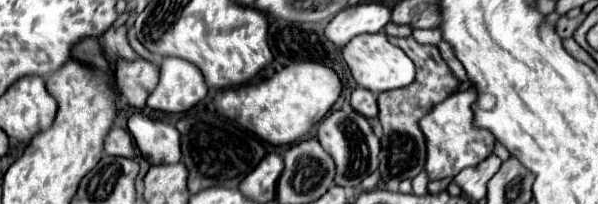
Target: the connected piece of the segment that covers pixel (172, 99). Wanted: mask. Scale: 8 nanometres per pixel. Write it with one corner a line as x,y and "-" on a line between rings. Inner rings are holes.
165,57
161,61
161,79
147,105
155,111
183,113
197,105
207,95
207,85
201,71
185,59

